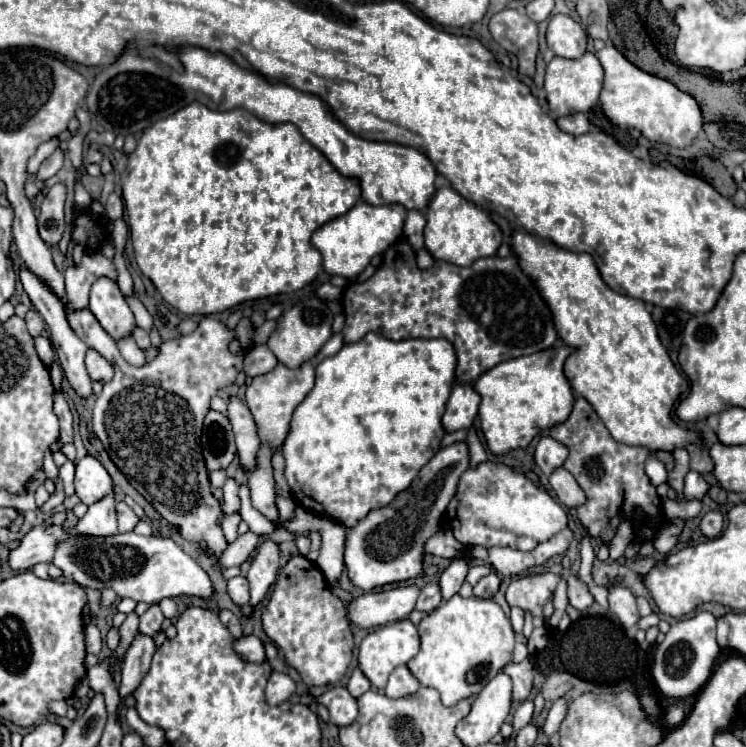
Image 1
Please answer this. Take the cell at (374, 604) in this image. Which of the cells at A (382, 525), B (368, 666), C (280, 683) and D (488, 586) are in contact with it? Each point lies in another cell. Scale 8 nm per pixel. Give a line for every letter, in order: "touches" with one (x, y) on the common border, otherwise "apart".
A: touches (371, 590)
B: touches (385, 625)
C: apart
D: apart

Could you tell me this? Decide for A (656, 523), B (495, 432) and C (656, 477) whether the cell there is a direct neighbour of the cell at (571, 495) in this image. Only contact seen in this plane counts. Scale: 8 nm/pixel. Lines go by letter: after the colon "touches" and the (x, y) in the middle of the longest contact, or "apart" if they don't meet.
A: touches (578, 485)
B: apart
C: apart

